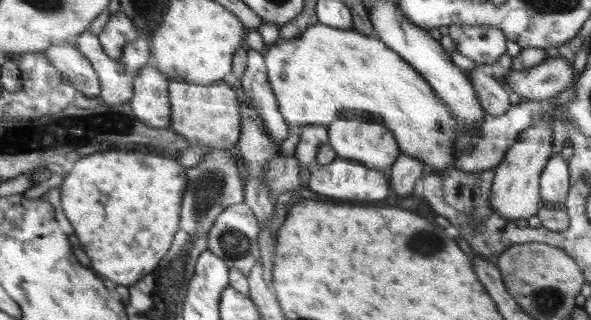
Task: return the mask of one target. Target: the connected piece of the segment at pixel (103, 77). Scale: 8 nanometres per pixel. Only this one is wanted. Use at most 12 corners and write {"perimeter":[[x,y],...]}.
{"perimeter":[[140,33],[114,61],[96,35],[76,49],[90,61],[103,107],[129,103],[139,71],[150,64],[150,37]]}

